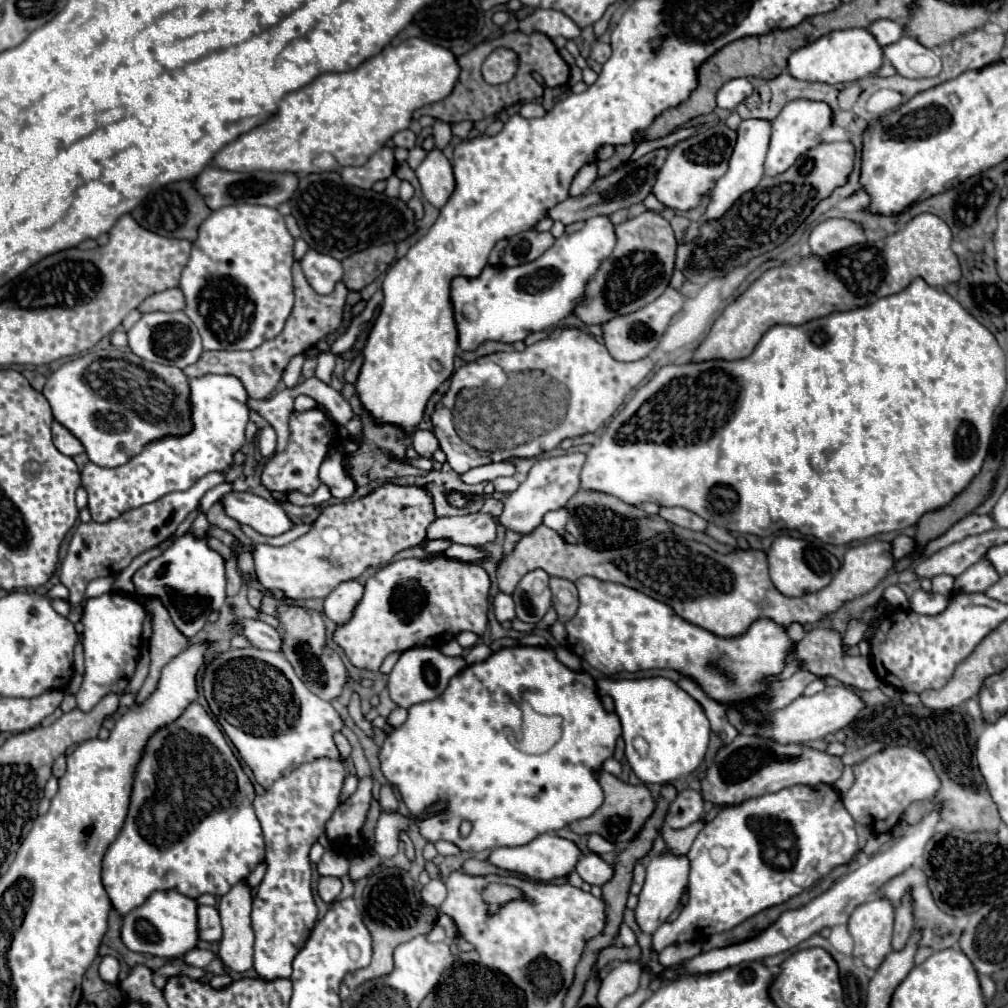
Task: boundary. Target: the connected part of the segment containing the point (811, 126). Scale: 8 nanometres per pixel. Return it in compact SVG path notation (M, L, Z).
M797 99L787 103L781 113L773 119L773 129L771 129L771 143L769 143L769 153L765 161L765 175L779 175L785 173L803 153L813 149L815 145L821 143L821 133L835 123L833 111L827 103L823 101L809 101L809 99Z

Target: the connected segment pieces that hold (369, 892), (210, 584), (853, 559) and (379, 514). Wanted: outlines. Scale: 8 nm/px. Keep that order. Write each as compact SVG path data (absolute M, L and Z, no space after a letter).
M387 867L379 869L369 875L369 881L363 889L363 923L367 925L371 937L373 937L373 959L369 967L363 967L359 971L345 975L345 985L355 989L363 981L381 977L391 973L393 969L393 949L401 943L411 941L417 935L425 935L435 925L437 911L429 905L423 905L421 899L415 895L415 881L407 871L401 867Z
M191 533L173 539L171 547L165 549L163 555L159 555L157 559L151 559L147 565L143 565L141 569L137 569L137 573L133 575L133 585L135 591L143 597L159 597L163 601L163 605L167 607L167 611L171 613L171 619L175 623L175 627L185 635L185 637L193 637L197 635L203 625L207 623L207 613L211 613L213 609L221 609L223 601L225 601L225 565L223 565L223 557L215 551L211 551L207 547L207 539L195 539Z
M539 525L535 527L531 533L523 535L513 551L509 555L505 555L499 565L497 565L497 583L499 589L503 593L513 593L517 581L531 569L545 569L547 571L547 563L549 563L549 575L551 577L563 577L569 581L577 581L583 575L591 575L597 577L601 581L613 581L613 583L623 583L625 587L631 587L635 591L641 591L665 605L669 605L681 619L703 627L707 631L711 631L717 637L739 637L743 633L747 633L747 629L751 627L753 621L757 619L773 619L775 623L789 627L791 623L801 623L801 625L809 625L809 623L819 623L823 617L827 617L829 613L837 611L839 607L843 607L847 601L857 599L865 593L869 593L881 579L885 579L893 567L893 557L891 557L891 543L883 543L883 541L869 541L857 547L849 547L845 551L845 559L841 569L835 573L833 581L823 587L817 593L809 593L805 597L809 599L801 599L801 597L783 597L775 585L769 579L767 573L767 559L763 551L733 551L729 555L721 555L713 549L709 549L703 543L697 541L689 541L683 537L677 537L675 533L661 533L655 535L651 539L647 539L645 543L639 543L635 547L623 547L623 549L611 549L611 551L595 551L589 549L587 545L581 543L567 543L557 531Z
M383 483L357 501L325 507L311 531L289 545L257 545L253 553L255 571L263 587L275 597L327 597L341 581L357 579L367 567L383 567L399 551L421 545L433 521L433 495L427 487Z

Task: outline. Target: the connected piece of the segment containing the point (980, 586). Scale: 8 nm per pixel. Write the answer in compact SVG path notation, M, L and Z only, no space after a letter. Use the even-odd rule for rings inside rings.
M981 559L971 569L967 569L963 575L955 579L955 591L961 593L977 593L989 589L995 581L999 581L999 573L995 571L993 563L989 559Z

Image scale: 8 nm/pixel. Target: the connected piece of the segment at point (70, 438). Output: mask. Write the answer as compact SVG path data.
M53 423L53 443L55 443L55 447L63 453L63 455L69 455L69 457L75 457L75 455L79 455L79 453L83 453L85 449L83 449L83 445L81 445L81 441L69 431L69 429L65 429L61 423Z

